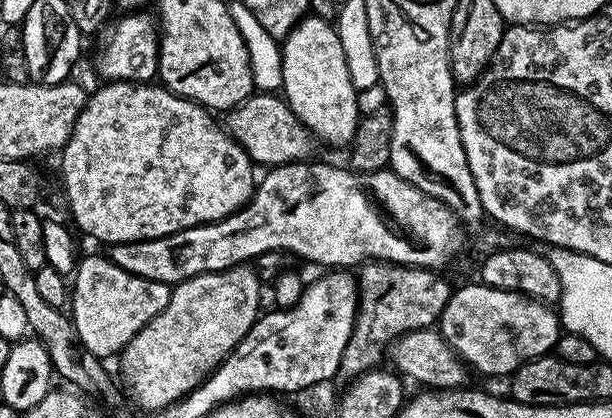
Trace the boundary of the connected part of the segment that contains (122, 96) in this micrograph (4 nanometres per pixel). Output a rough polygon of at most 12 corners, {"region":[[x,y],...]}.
{"region":[[109,81],[61,150],[83,233],[148,241],[243,208],[212,110]]}

